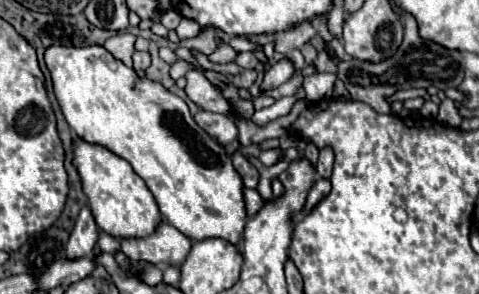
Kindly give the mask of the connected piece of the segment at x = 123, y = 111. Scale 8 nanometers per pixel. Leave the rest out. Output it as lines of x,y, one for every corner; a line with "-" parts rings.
52,46
46,48
44,58
52,74
54,94
70,128
84,142
104,146
112,154
124,158
154,194
166,222
170,222
174,228
182,230
182,234
196,242
202,242
206,238
224,238
234,246
240,244
242,230
248,222
242,176
234,168
226,146
222,146
194,122
194,116
180,96
166,90
160,82
140,78
132,68
112,58
112,54
106,52
106,48
102,46

